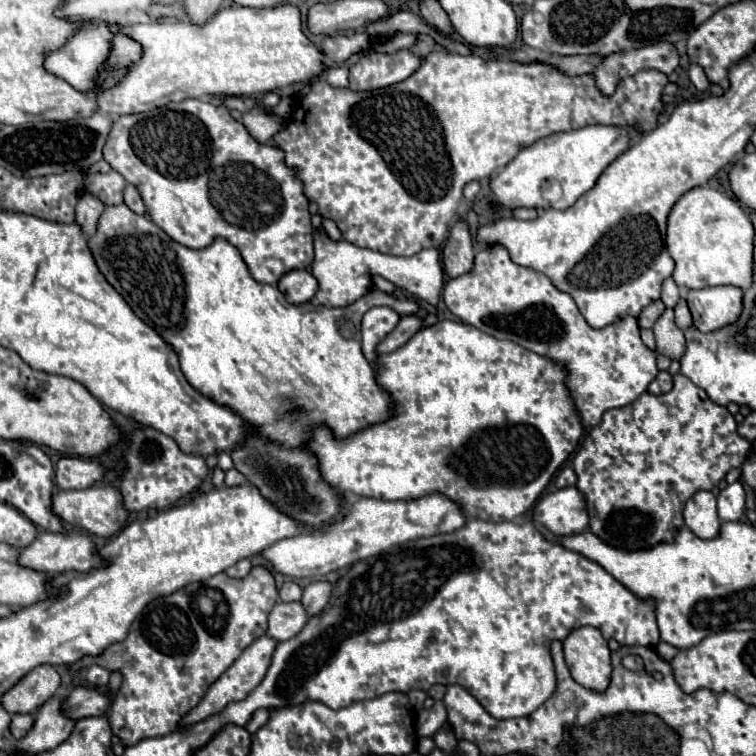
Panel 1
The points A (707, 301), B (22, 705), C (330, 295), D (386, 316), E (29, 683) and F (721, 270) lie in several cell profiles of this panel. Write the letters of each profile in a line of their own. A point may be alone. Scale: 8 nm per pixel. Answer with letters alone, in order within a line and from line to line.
A
B E
C
D
F

